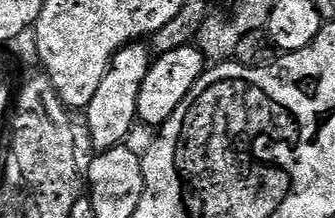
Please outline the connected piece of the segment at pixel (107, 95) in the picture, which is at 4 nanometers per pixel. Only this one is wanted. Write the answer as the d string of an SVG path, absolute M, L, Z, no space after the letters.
M142 41L132 42L117 51L101 80L101 88L93 92L93 100L85 107L87 130L91 133L91 142L96 146L96 151L111 150L114 146L126 143L131 125L136 125L139 117L137 96L141 96L141 84L145 84L145 76L153 61L152 51L148 47L147 51L143 45Z

